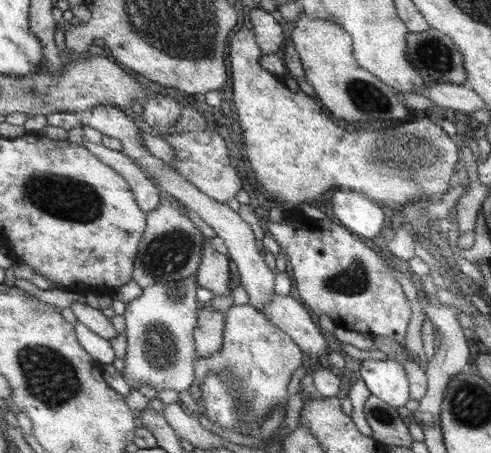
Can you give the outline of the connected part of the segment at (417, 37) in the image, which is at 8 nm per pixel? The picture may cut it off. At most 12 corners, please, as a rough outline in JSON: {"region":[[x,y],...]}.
{"region":[[434,28],[408,32],[406,56],[424,82],[467,83],[463,55]]}

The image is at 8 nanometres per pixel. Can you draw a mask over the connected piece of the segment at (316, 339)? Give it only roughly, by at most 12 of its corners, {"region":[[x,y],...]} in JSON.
{"region":[[274,292],[258,310],[302,351],[328,354],[320,328],[296,298]]}

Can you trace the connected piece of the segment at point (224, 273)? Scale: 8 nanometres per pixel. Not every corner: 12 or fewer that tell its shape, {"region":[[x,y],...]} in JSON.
{"region":[[205,238],[198,286],[230,294],[230,262]]}

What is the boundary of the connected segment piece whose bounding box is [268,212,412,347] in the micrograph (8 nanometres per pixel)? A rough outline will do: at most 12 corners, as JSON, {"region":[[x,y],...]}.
{"region":[[300,212],[268,230],[300,298],[338,328],[405,346],[412,310],[346,227]]}

